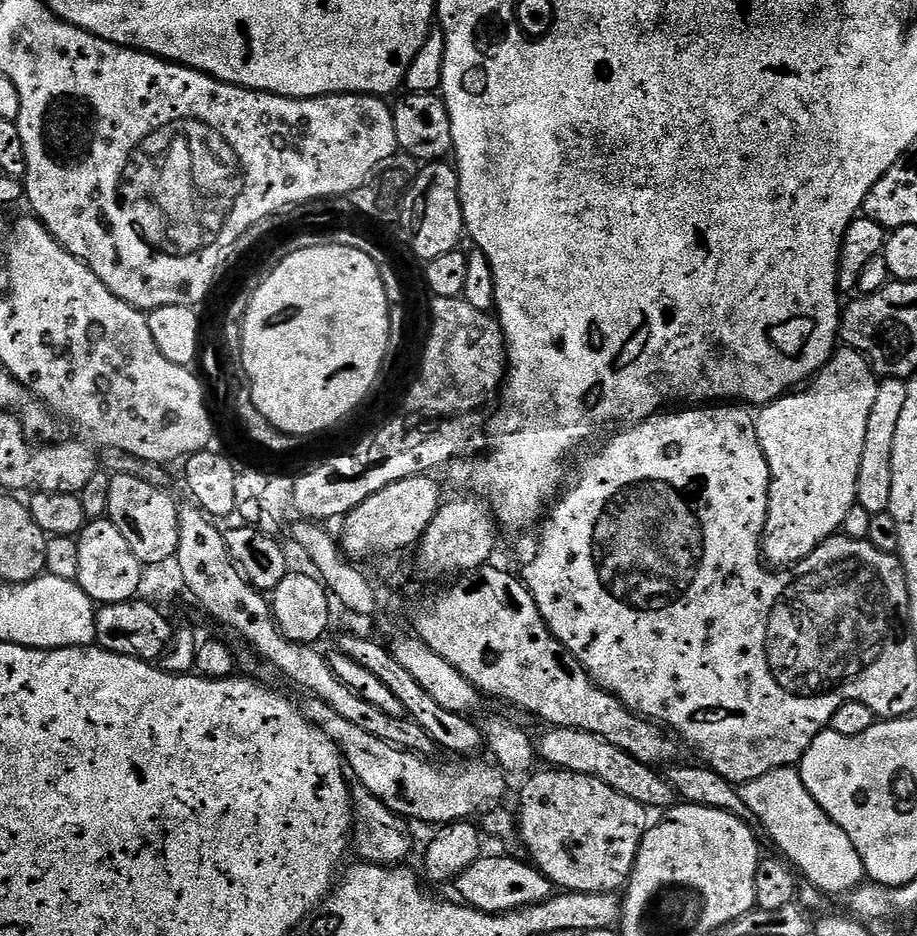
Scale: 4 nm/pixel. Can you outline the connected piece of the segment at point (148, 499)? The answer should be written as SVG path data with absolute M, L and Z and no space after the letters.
M113 475L110 482L110 506L107 519L118 526L119 532L130 542L130 550L140 563L147 566L175 556L178 550L178 518L180 508L168 497L169 493L130 476Z

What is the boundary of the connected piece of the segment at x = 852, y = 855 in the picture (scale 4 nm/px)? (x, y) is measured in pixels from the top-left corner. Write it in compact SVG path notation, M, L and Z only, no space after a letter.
M795 767L779 768L770 774L762 774L762 778L741 784L739 789L742 802L754 810L759 827L768 831L769 838L784 851L781 852L783 859L807 883L825 894L850 894L865 883L864 863L858 850L854 850L854 842L850 842L850 838L846 838L846 830L838 827L826 810L814 802Z

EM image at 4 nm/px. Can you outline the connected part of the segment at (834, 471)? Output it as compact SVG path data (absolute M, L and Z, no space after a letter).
M844 346L833 352L832 357L812 377L807 387L803 390L793 390L787 396L780 396L777 400L773 400L772 403L763 405L755 413L758 442L764 451L764 457L768 463L767 475L770 477L766 484L766 515L764 517L764 538L762 541L762 556L769 565L791 566L796 564L808 557L819 544L826 542L843 529L846 514L850 514L850 510L857 503L858 466L862 466L862 445L866 443L866 422L870 419L870 409L874 407L874 398L877 395L878 376L873 372L867 357L860 352L856 352L853 348Z

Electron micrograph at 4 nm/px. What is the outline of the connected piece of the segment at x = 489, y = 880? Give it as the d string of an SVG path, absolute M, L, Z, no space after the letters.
M481 855L461 876L457 876L454 887L460 891L459 899L469 908L477 908L479 912L503 914L517 912L520 908L529 908L553 895L554 885L547 880L540 869L531 863L523 864L512 856Z

